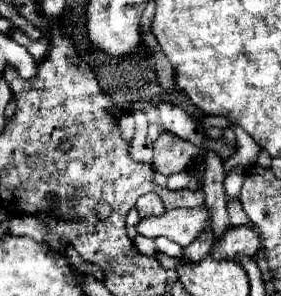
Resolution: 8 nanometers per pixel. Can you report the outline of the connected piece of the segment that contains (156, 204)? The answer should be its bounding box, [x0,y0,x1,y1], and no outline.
[137,193,165,217]

